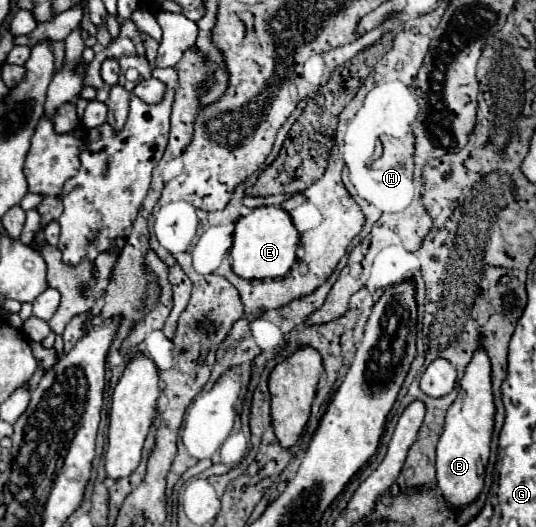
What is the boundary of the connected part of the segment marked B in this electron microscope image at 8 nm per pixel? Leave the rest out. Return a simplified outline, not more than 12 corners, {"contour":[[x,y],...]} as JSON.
{"contour":[[478,347],[446,413],[436,485],[454,507],[484,485],[492,365]]}

